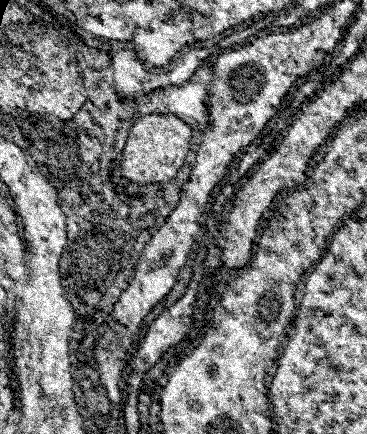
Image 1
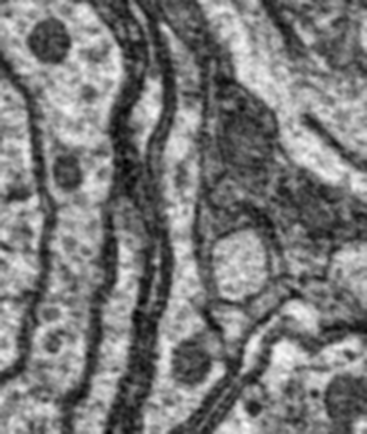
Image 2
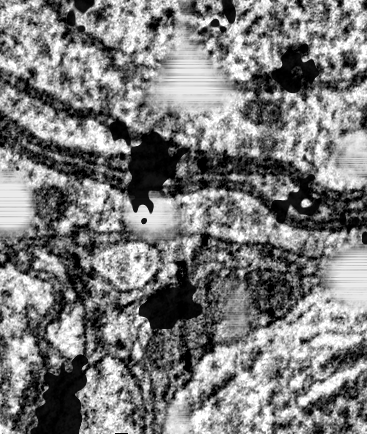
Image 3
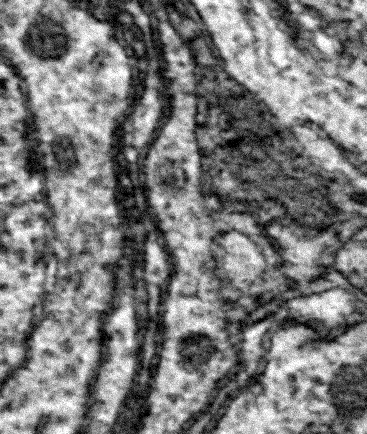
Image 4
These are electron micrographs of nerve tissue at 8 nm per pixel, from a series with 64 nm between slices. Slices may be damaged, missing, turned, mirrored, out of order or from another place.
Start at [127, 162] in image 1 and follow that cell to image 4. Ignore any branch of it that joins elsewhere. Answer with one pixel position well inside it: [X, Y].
[241, 259]

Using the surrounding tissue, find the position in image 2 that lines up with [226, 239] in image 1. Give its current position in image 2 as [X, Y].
[136, 217]

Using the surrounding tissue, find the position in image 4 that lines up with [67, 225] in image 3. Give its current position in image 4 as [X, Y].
[213, 330]

